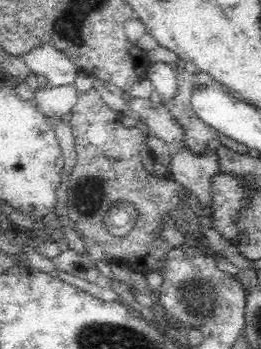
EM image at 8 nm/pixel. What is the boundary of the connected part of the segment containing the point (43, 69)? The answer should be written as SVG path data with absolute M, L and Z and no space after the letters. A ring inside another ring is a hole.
M41 44L22 56L25 65L35 77L47 79L45 88L71 86L78 77L74 61L50 44Z

